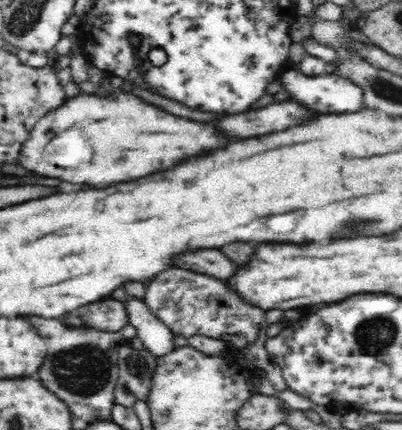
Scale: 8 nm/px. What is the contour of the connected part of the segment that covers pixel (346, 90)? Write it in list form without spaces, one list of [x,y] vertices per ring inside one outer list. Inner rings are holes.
[[[290,67],[280,77],[278,81],[282,81],[294,99],[318,113],[346,113],[364,107],[364,91],[360,86],[336,73],[308,77],[298,67]]]

